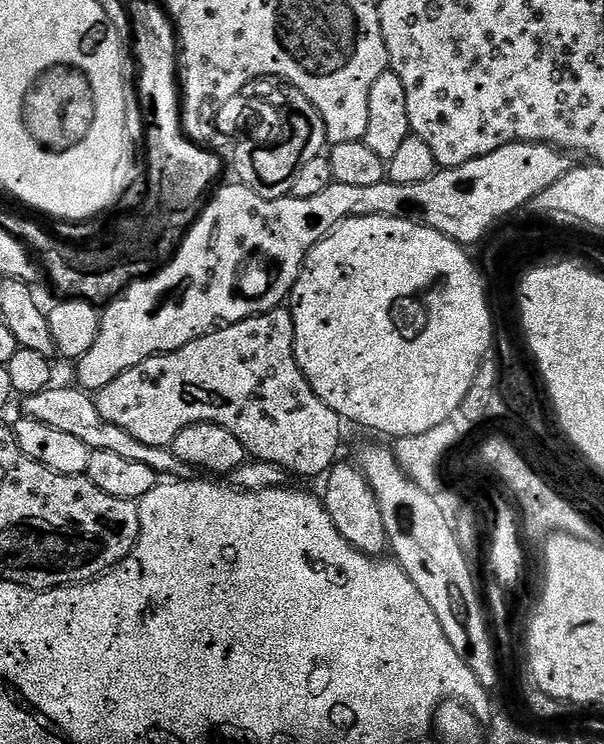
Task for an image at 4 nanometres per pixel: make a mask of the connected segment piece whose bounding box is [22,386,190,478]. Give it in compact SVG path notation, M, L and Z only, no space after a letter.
M50 386L33 396L23 397L24 416L33 416L38 422L46 422L46 426L55 426L58 430L66 430L66 434L74 434L74 438L82 438L86 446L93 452L98 450L114 450L114 454L122 454L122 458L130 458L130 462L142 462L150 466L157 474L169 472L169 477L184 478L189 475L187 464L172 452L171 447L159 448L158 446L146 446L146 442L138 442L134 434L126 434L122 426L114 426L114 422L106 422L102 414L98 414L98 406L95 399L79 386L73 388L56 388Z

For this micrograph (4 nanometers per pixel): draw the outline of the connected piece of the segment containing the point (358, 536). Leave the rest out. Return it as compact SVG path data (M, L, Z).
M333 463L323 481L325 482L324 492L322 491L324 509L330 514L330 522L334 522L338 534L342 534L346 542L350 542L352 546L370 557L379 557L383 553L380 551L383 548L385 551L389 547L389 542L386 526L382 522L382 510L378 506L378 498L370 482L355 463L340 463Z

